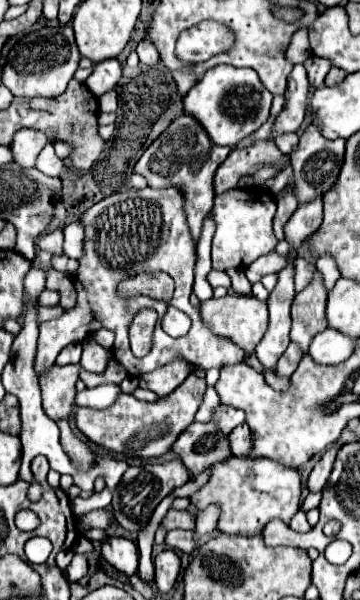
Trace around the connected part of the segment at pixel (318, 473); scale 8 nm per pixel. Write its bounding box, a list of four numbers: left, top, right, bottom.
[308,445,338,491]

